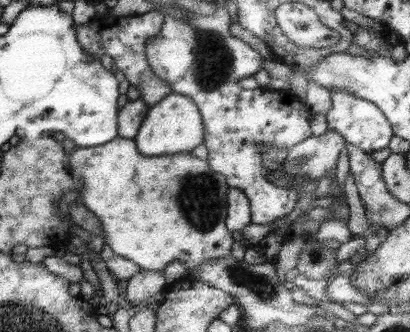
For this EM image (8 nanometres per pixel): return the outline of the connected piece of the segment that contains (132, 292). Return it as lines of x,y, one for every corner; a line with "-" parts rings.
141,270
128,280
125,299
132,305
147,304
155,294
167,288
162,270

